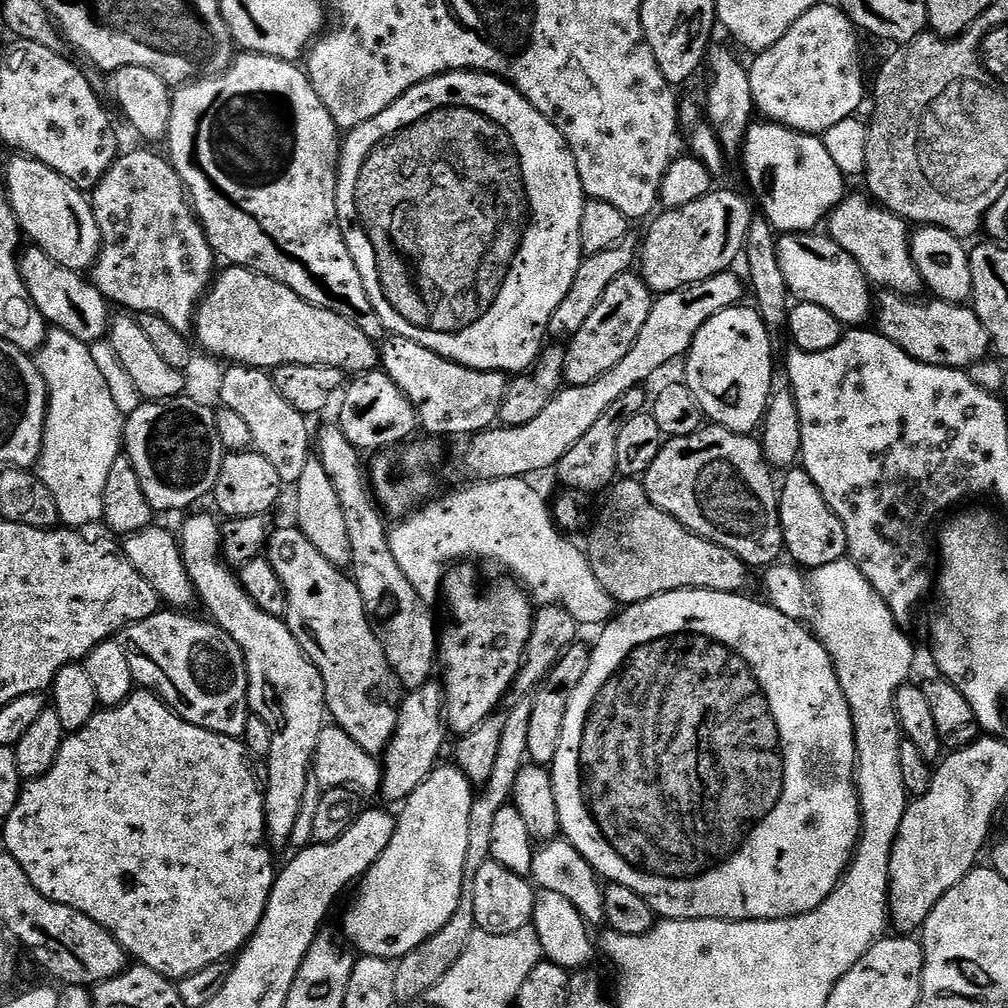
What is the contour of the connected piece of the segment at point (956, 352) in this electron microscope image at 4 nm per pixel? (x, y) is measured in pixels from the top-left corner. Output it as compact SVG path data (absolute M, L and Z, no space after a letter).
M881 291L874 308L874 324L880 335L893 340L910 358L930 366L967 370L985 359L992 348L992 340L975 308L945 300L924 301L924 298L905 298L897 292Z

